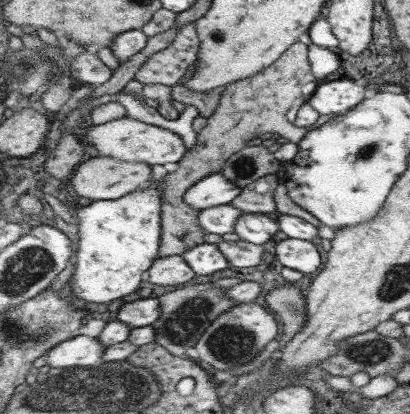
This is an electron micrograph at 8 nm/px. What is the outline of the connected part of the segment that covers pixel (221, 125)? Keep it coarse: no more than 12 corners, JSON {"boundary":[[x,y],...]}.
{"boundary":[[308,40],[230,83],[196,146],[160,183],[159,256],[204,244],[187,203],[254,138],[299,142],[288,112],[314,82]]}

